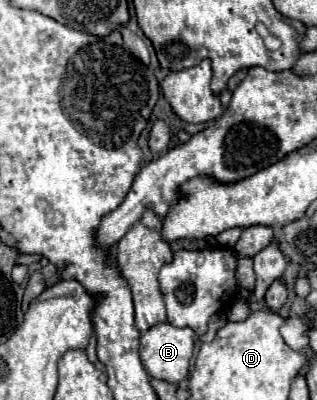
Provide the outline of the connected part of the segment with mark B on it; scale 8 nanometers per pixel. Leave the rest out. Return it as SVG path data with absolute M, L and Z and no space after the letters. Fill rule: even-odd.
M157 324L141 336L141 362L151 378L179 384L189 376L194 344L195 334L191 328Z

